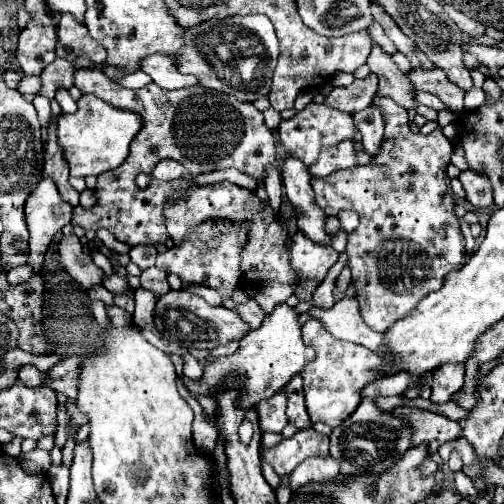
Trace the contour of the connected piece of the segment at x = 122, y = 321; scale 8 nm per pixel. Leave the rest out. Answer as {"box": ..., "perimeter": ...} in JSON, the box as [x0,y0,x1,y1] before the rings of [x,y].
{"box":[106,305,132,325],"perimeter":[[[106,305],[106,311],[108,311],[110,321],[114,325],[128,325],[132,321],[132,315],[128,311],[124,311],[122,307],[118,307],[118,305]]]}

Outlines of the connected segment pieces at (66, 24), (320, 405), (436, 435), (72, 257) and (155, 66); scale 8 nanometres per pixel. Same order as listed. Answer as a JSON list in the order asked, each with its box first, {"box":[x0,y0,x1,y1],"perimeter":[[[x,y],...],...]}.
[{"box":[58,15,106,63],"perimeter":[[[62,15],[58,23],[58,41],[64,47],[74,49],[80,55],[86,55],[92,59],[92,63],[104,63],[106,61],[106,49],[90,37],[86,25],[78,23],[72,15]]]},{"box":[300,319,384,427],"perimeter":[[[318,319],[306,321],[302,325],[302,333],[304,333],[304,341],[308,341],[308,345],[312,345],[316,349],[316,359],[310,361],[304,367],[304,371],[300,373],[304,379],[304,397],[306,397],[308,415],[310,415],[312,423],[322,421],[330,427],[336,427],[362,401],[360,391],[370,381],[384,377],[384,371],[380,369],[384,365],[384,359],[370,349],[364,349],[364,347],[348,343],[348,341],[334,339],[334,335],[330,335],[324,329],[322,321],[318,321]]]},{"box":[408,409,462,445],"perimeter":[[[408,409],[408,413],[412,413],[412,425],[416,425],[416,437],[412,437],[416,445],[430,445],[432,441],[442,445],[462,437],[458,421],[422,409]]]},{"box":[60,235,102,289],"perimeter":[[[66,235],[60,241],[60,265],[84,287],[90,289],[102,283],[102,271],[82,253],[80,239],[76,235]]]},{"box":[140,53,198,89],"perimeter":[[[158,53],[144,57],[140,61],[140,69],[144,73],[148,73],[152,77],[152,81],[156,85],[160,85],[162,89],[182,89],[182,87],[198,83],[196,77],[188,77],[188,75],[178,73],[174,59],[166,57],[166,55],[158,55]]]}]

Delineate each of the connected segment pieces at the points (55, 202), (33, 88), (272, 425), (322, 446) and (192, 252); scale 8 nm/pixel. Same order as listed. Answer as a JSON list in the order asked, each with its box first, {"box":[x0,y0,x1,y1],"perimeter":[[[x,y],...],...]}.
[{"box":[24,177,72,273],"perimeter":[[[44,177],[28,197],[24,211],[30,231],[28,265],[32,265],[34,273],[38,273],[42,269],[42,255],[48,249],[54,233],[70,223],[72,205],[60,197],[52,177]]]},{"box":[18,76,41,95],"perimeter":[[[23,76],[21,79],[18,91],[21,94],[34,94],[36,95],[41,89],[41,80],[39,76]]]},{"box":[256,393,288,433],"perimeter":[[[276,393],[270,399],[264,399],[256,405],[258,411],[258,419],[260,419],[260,427],[262,431],[272,431],[272,433],[280,433],[282,427],[288,423],[286,419],[286,397],[284,393]]]},{"box":[262,427,328,477],"perimeter":[[[312,427],[300,429],[294,437],[282,439],[276,447],[262,451],[264,461],[268,461],[274,471],[282,477],[292,473],[302,461],[310,457],[326,457],[328,455],[328,437],[316,433]]]},{"box":[156,221,246,295],"perimeter":[[[206,221],[196,229],[200,229],[200,233],[196,233],[196,241],[184,241],[184,245],[172,247],[166,253],[158,253],[156,267],[178,275],[184,283],[206,285],[216,289],[220,295],[232,293],[232,289],[236,289],[240,283],[240,245],[244,245],[246,229],[232,227],[228,221]]]}]

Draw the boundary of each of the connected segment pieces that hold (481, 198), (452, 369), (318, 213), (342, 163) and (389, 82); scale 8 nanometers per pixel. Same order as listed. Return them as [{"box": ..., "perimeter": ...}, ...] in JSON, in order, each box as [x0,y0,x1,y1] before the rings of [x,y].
[{"box":[459,170,493,208],"perimeter":[[[466,170],[460,173],[459,180],[466,192],[466,199],[476,208],[485,208],[493,204],[492,187],[487,177]]]},{"box":[430,363,464,403],"perimeter":[[[446,363],[440,369],[430,373],[432,377],[432,401],[446,403],[452,393],[460,391],[464,385],[464,365],[462,363]]]},{"box":[280,157,332,247],"perimeter":[[[286,157],[280,173],[282,173],[286,197],[290,199],[292,207],[296,211],[296,217],[298,217],[298,229],[312,241],[316,241],[324,247],[330,247],[332,237],[324,229],[326,213],[314,201],[314,191],[310,185],[312,175],[308,173],[308,167],[300,159]]]},{"box":[310,141,358,177],"perimeter":[[[342,141],[340,145],[336,145],[336,149],[326,149],[324,153],[320,153],[320,161],[316,161],[316,165],[312,165],[310,173],[314,177],[328,177],[334,171],[350,169],[356,165],[358,165],[358,161],[356,161],[354,143]]]},{"box":[366,43,416,109],"perimeter":[[[372,43],[372,51],[370,51],[366,63],[368,63],[370,71],[376,73],[380,79],[378,93],[382,97],[390,97],[394,103],[402,105],[404,109],[416,107],[412,85],[410,85],[408,77],[404,77],[404,73],[396,67],[392,57],[388,53],[384,53],[376,43]]]}]

